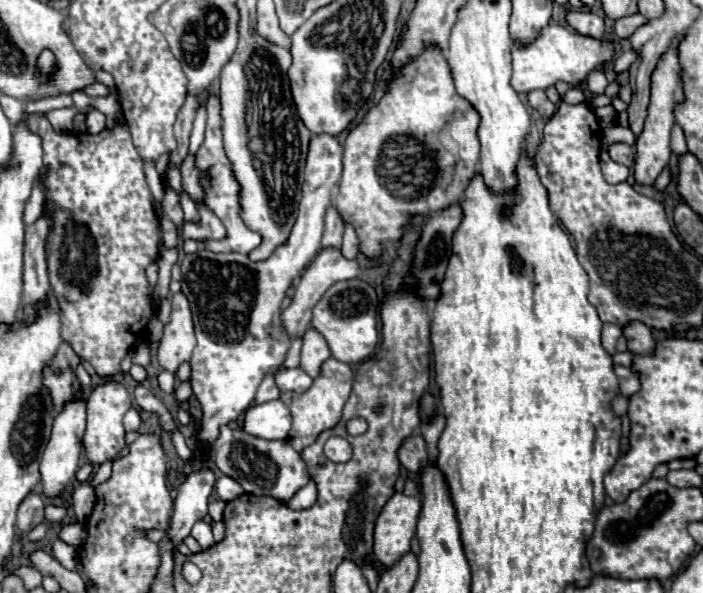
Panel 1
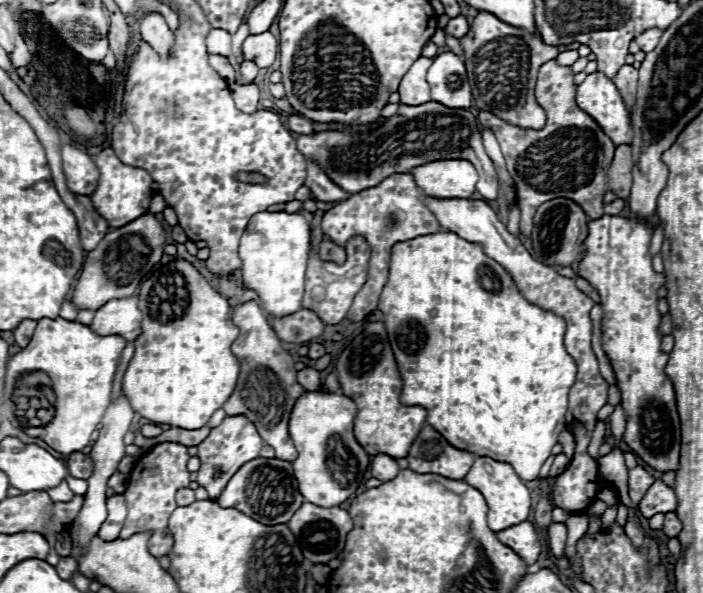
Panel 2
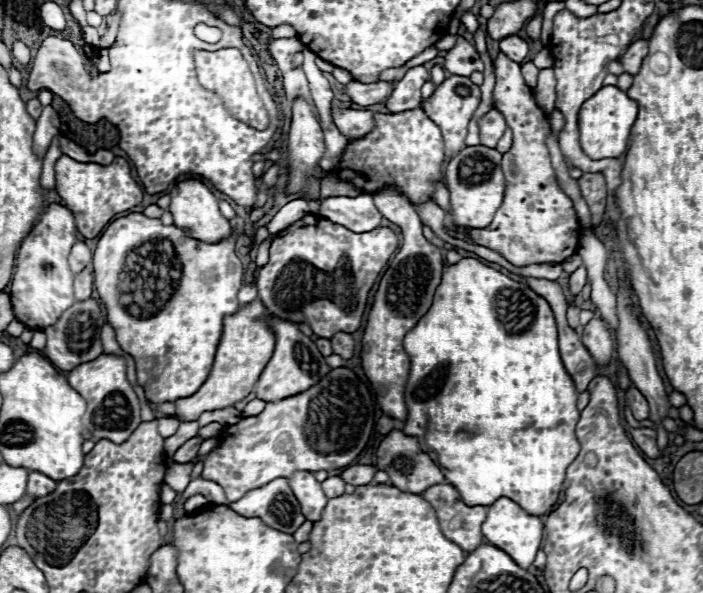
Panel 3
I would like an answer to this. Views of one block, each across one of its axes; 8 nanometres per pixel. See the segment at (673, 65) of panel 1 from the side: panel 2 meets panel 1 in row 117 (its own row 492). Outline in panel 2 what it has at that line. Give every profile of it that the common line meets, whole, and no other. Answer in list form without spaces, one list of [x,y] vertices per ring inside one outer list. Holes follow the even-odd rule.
[[[656,480],[640,502],[640,514],[644,518],[652,518],[654,514],[668,514],[670,510],[676,508],[678,508],[678,498],[674,490],[666,486],[662,480]]]

